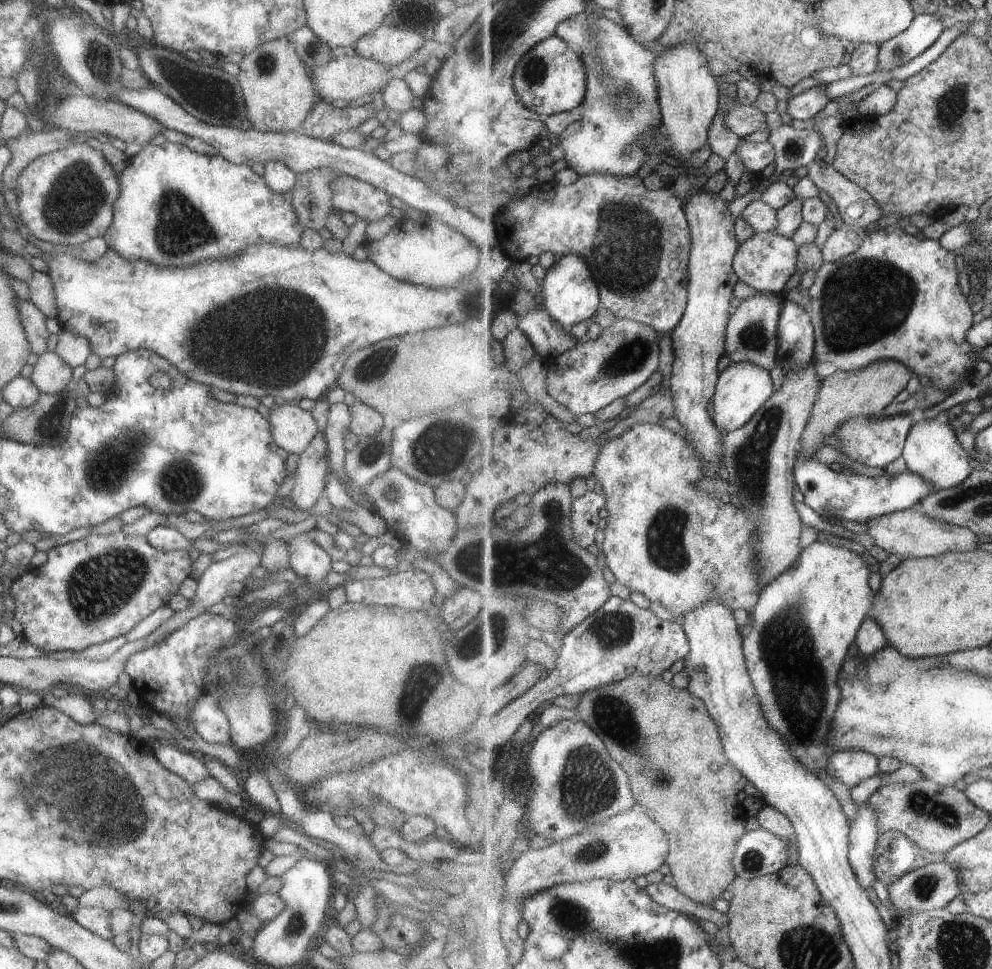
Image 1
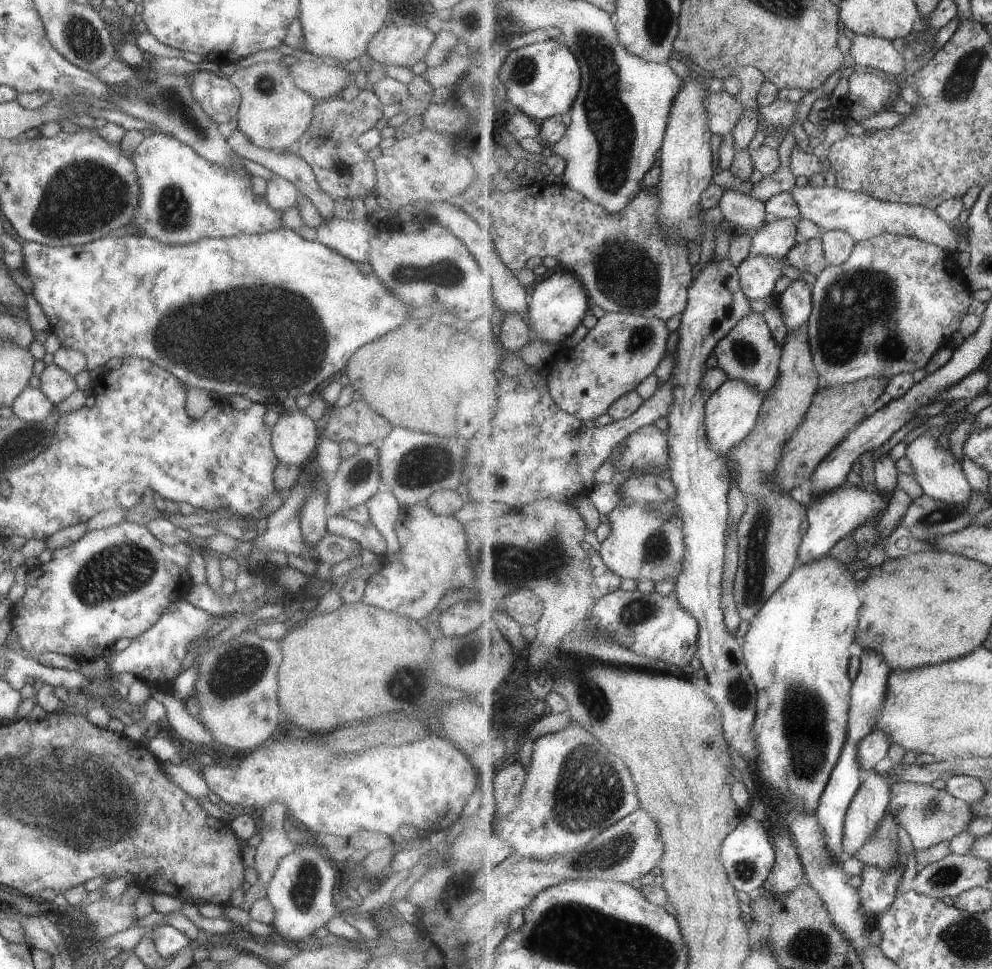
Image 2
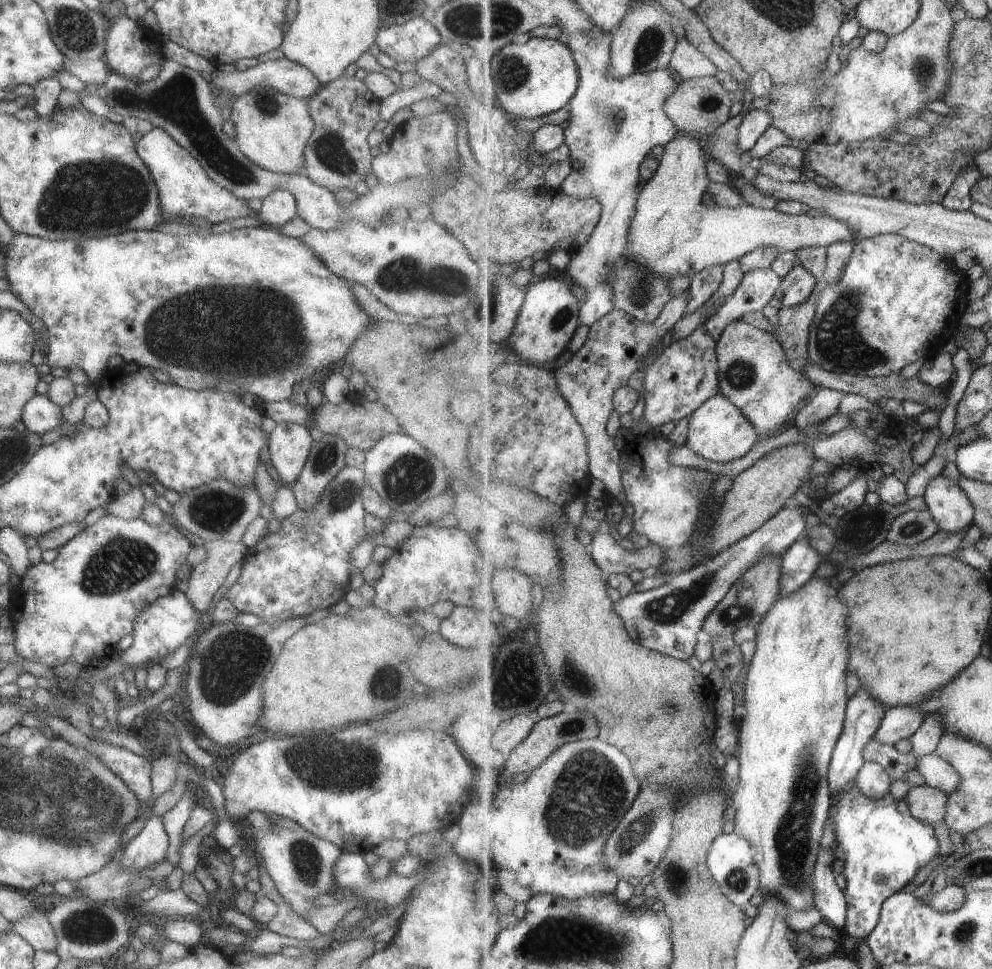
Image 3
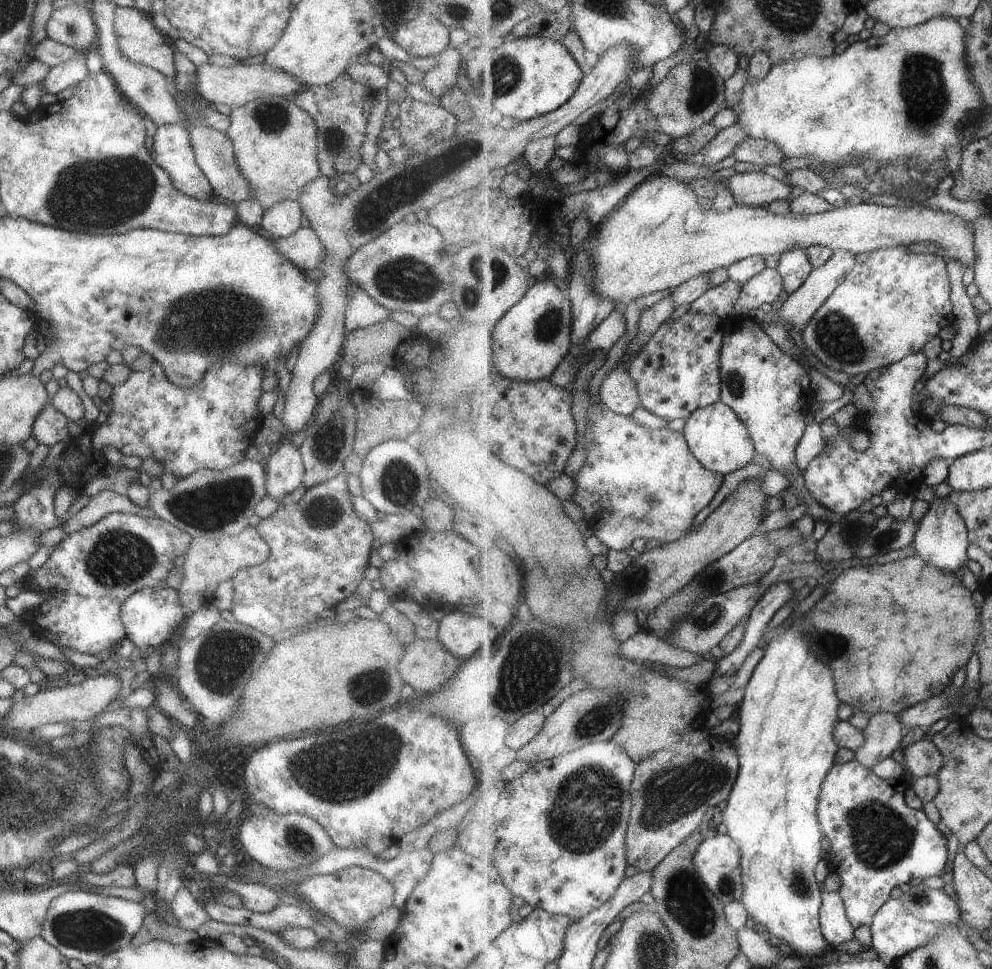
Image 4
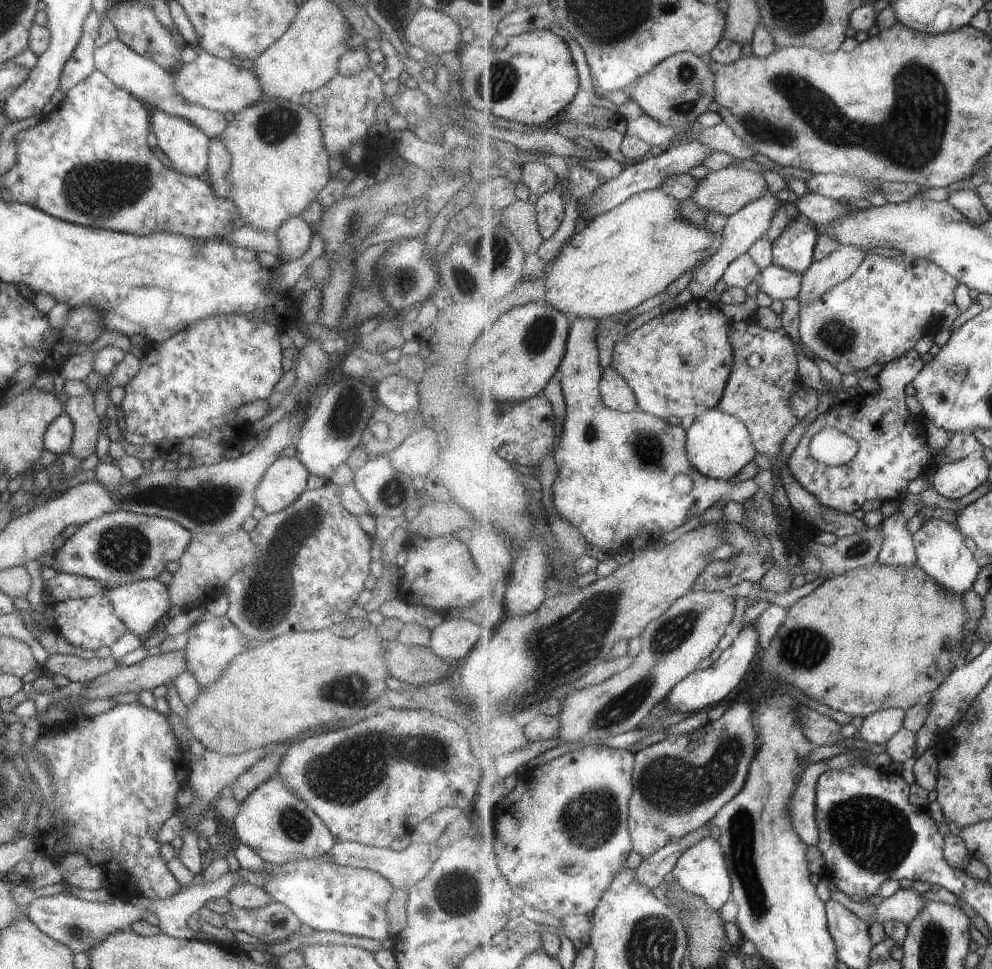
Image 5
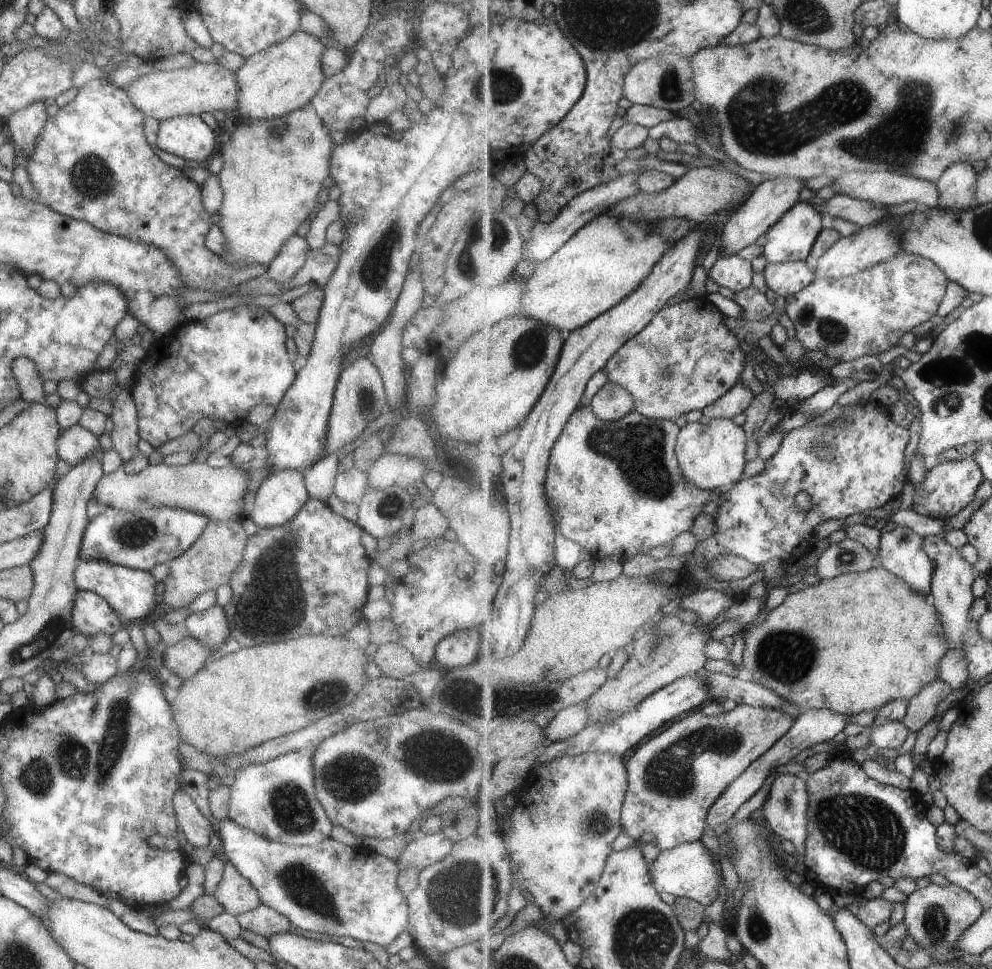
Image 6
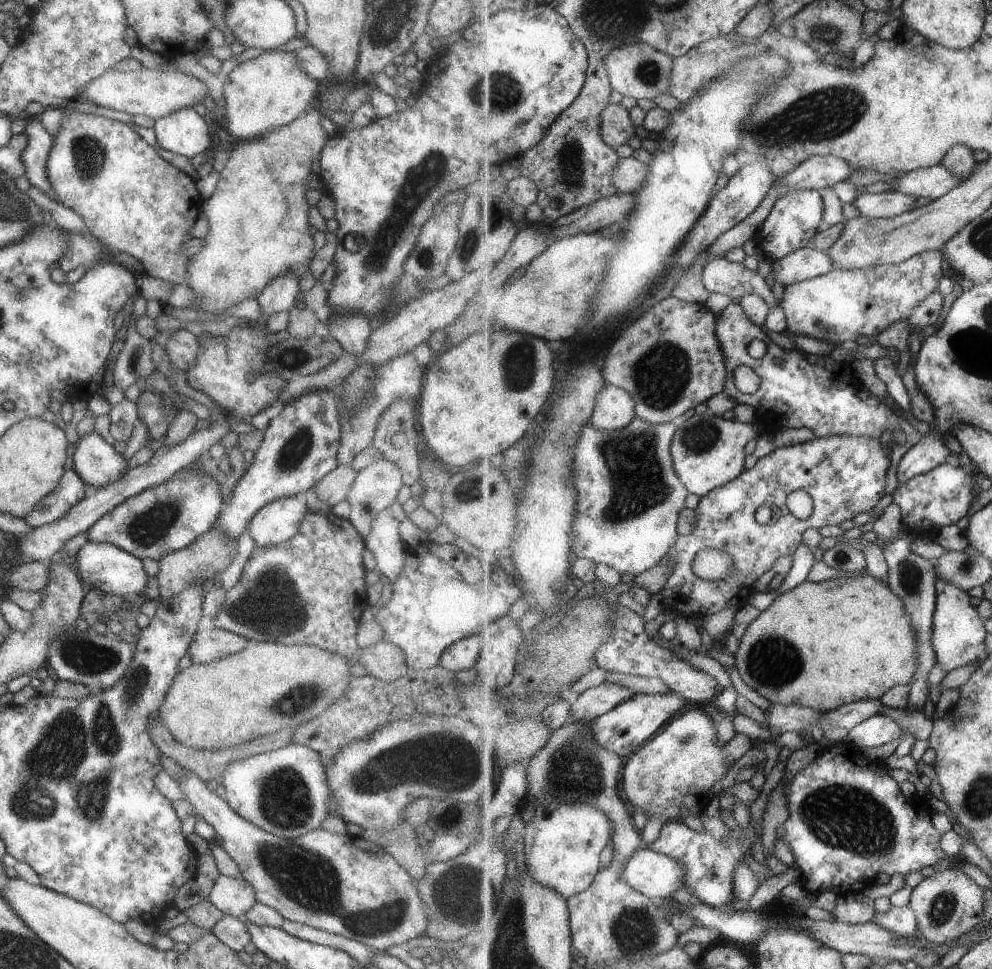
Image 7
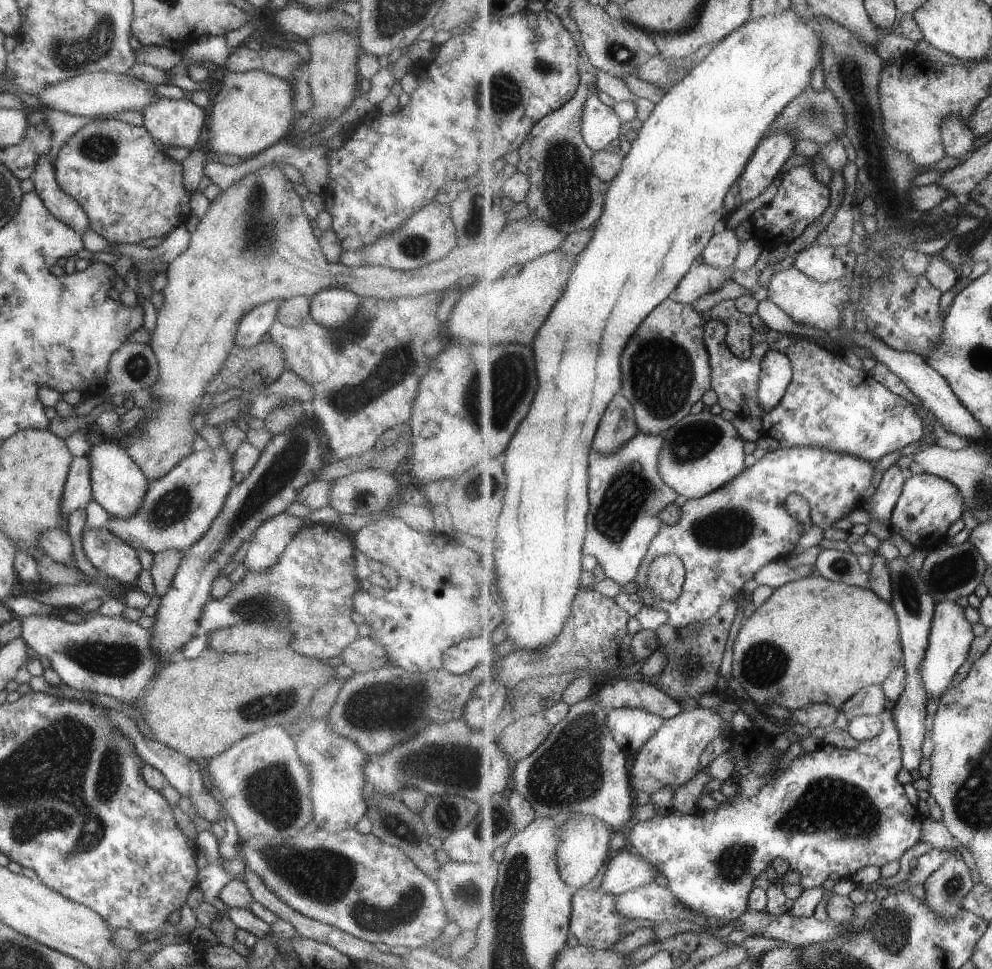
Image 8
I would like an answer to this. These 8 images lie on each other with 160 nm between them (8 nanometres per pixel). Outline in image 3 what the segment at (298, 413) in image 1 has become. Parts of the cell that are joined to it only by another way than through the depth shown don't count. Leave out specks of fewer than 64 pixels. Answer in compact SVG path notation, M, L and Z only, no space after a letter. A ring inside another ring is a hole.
M282 422L267 434L267 452L272 468L283 485L291 484L305 464L315 434L304 426Z

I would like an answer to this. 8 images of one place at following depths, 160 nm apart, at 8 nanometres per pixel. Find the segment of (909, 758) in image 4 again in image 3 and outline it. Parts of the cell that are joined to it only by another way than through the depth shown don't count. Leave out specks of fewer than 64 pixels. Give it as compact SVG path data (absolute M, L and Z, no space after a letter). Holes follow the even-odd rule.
M937 754L919 760L919 772L930 787L946 792L948 795L952 795L960 789L962 776L951 763L944 761Z

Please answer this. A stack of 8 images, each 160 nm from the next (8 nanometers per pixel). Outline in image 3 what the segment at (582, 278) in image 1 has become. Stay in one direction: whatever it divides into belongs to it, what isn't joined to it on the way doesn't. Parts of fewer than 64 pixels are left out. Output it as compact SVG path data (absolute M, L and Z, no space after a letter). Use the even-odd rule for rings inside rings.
M546 276L538 278L537 283L526 287L526 299L520 310L517 326L507 343L510 347L514 348L514 351L524 361L534 362L538 365L539 363L543 364L543 362L556 360L565 352L565 349L569 346L569 342L574 337L575 330L579 328L581 310L581 301L571 292L571 284L567 280Z

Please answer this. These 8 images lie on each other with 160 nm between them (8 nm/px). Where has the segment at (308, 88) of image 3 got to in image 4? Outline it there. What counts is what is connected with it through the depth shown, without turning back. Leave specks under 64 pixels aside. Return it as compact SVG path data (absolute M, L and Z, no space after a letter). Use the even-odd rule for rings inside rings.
M239 62L231 67L220 67L209 63L197 66L194 72L193 88L197 98L204 104L211 106L225 104L235 108L262 96L291 98L303 86L300 86L300 82L290 74L265 63L244 65Z

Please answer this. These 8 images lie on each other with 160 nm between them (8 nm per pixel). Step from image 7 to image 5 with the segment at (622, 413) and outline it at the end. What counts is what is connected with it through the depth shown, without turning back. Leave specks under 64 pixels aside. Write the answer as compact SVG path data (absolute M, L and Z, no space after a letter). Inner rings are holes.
M613 366L602 372L600 393L603 402L614 411L630 413L639 408L635 391L627 379Z

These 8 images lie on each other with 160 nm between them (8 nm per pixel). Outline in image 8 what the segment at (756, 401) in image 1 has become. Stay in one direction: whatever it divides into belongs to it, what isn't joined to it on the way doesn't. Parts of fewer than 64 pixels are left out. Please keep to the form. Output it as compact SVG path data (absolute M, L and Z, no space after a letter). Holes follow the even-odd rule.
M710 411L688 415L667 430L667 443L660 454L660 471L679 494L688 499L700 499L745 472L743 446L746 440L733 422L720 415L713 415Z

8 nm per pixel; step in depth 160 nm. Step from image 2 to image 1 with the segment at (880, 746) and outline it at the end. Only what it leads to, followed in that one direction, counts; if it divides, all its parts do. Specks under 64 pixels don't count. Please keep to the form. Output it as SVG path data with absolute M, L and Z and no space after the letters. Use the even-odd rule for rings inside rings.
M847 749L831 754L826 769L831 778L853 788L863 780L881 774L879 761L880 758L874 754Z

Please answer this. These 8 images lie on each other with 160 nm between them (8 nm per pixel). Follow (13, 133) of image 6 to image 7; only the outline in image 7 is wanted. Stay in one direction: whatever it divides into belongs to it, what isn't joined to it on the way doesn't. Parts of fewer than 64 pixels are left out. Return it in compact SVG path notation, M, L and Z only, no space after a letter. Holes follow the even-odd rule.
M25 116L25 120L20 132L26 138L24 149L20 154L24 176L31 186L51 197L52 201L57 201L44 173L45 157L49 147L52 146L52 136L41 126L38 116Z

